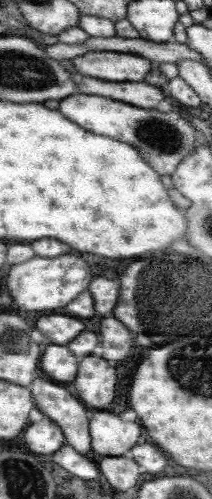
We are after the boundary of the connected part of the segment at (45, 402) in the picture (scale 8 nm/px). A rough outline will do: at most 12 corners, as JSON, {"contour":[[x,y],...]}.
{"contour":[[32,384],[37,406],[68,446],[91,450],[88,410],[66,388]]}

